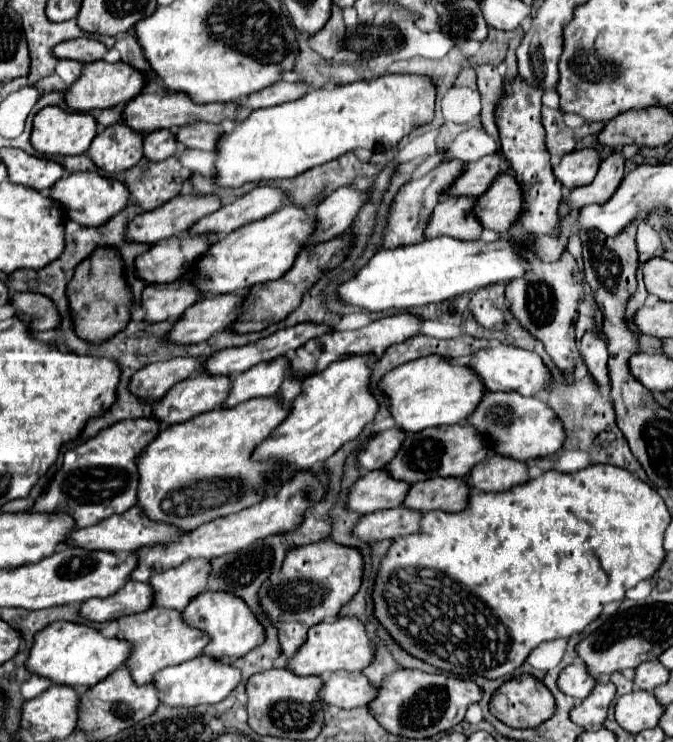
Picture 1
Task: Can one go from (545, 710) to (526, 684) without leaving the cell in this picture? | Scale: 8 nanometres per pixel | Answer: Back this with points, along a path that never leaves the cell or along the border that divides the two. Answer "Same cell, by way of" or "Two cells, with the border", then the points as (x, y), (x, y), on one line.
Same cell, by way of (530, 700)

